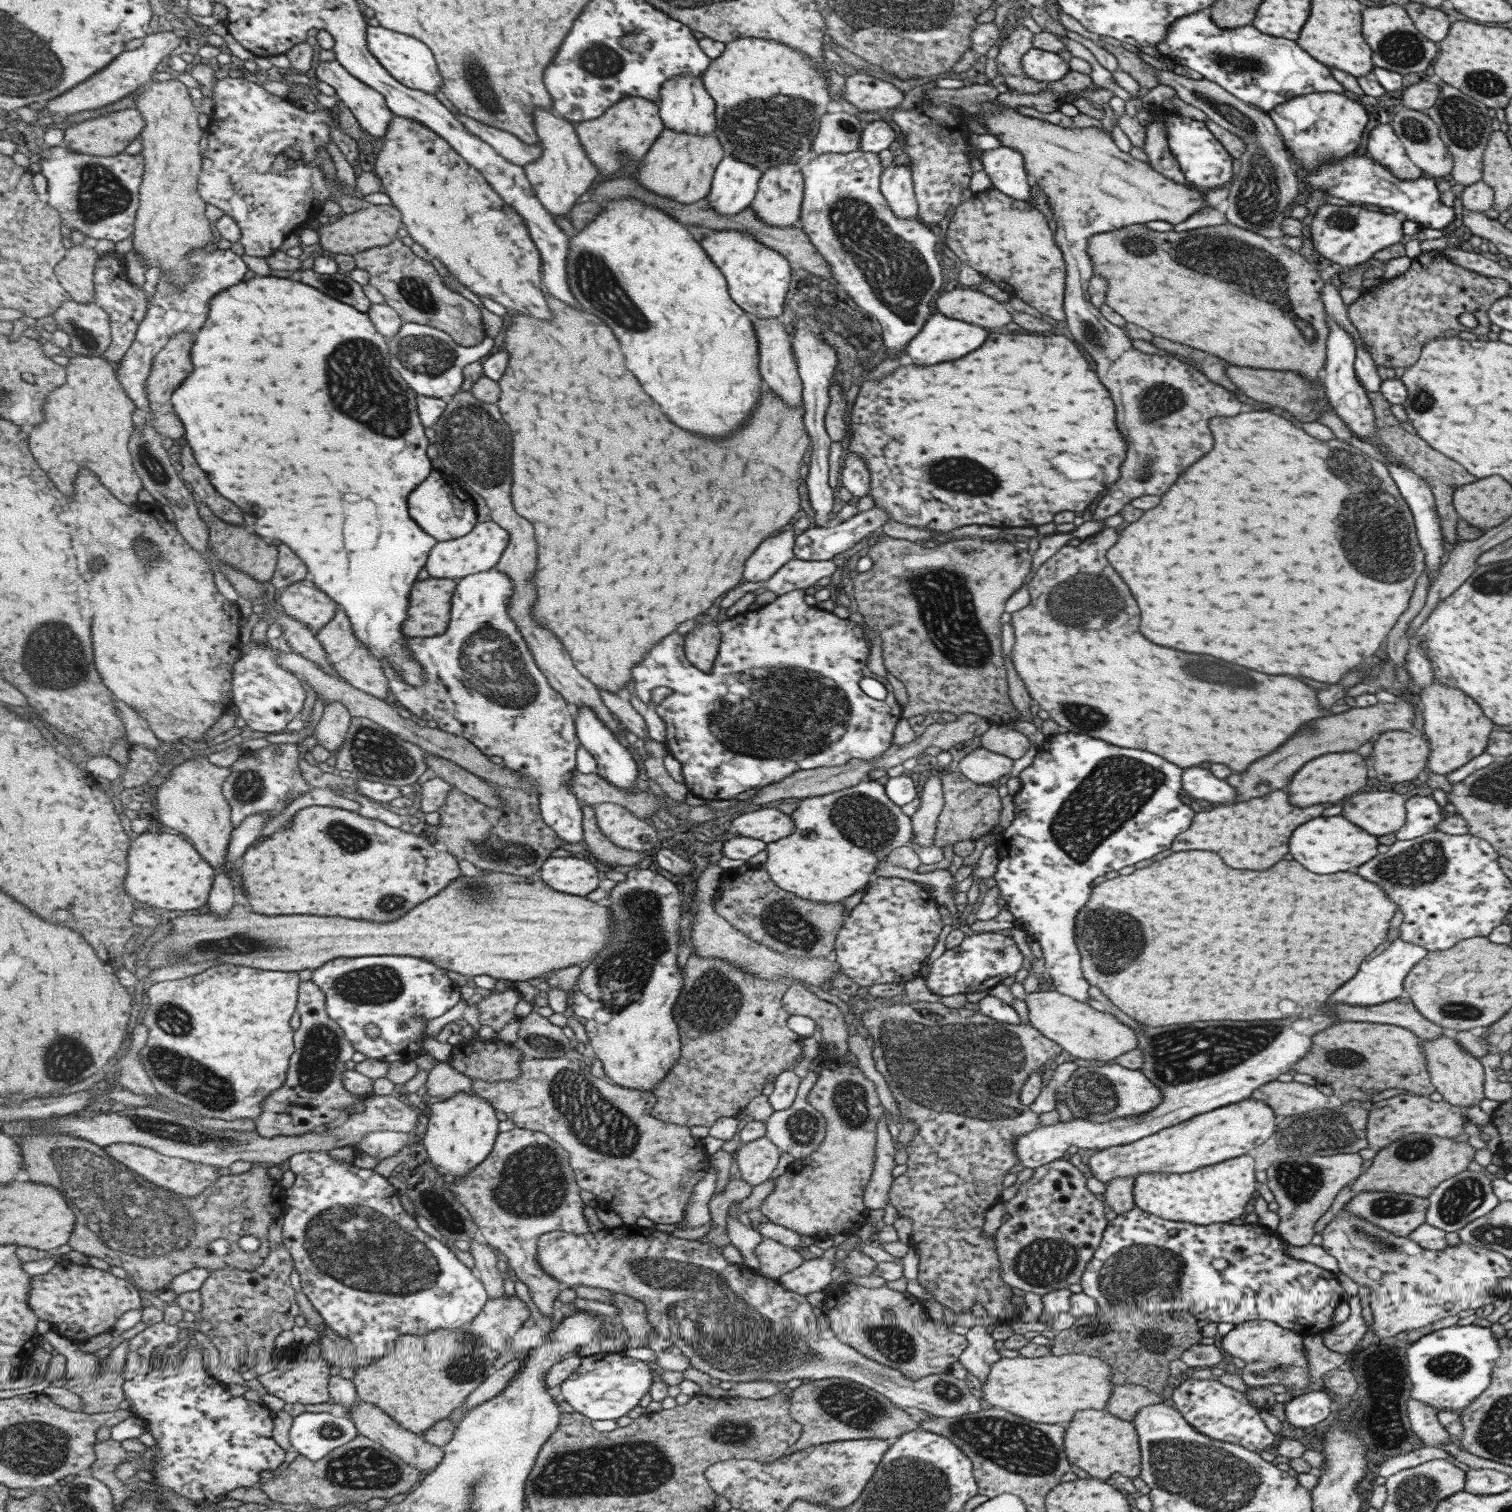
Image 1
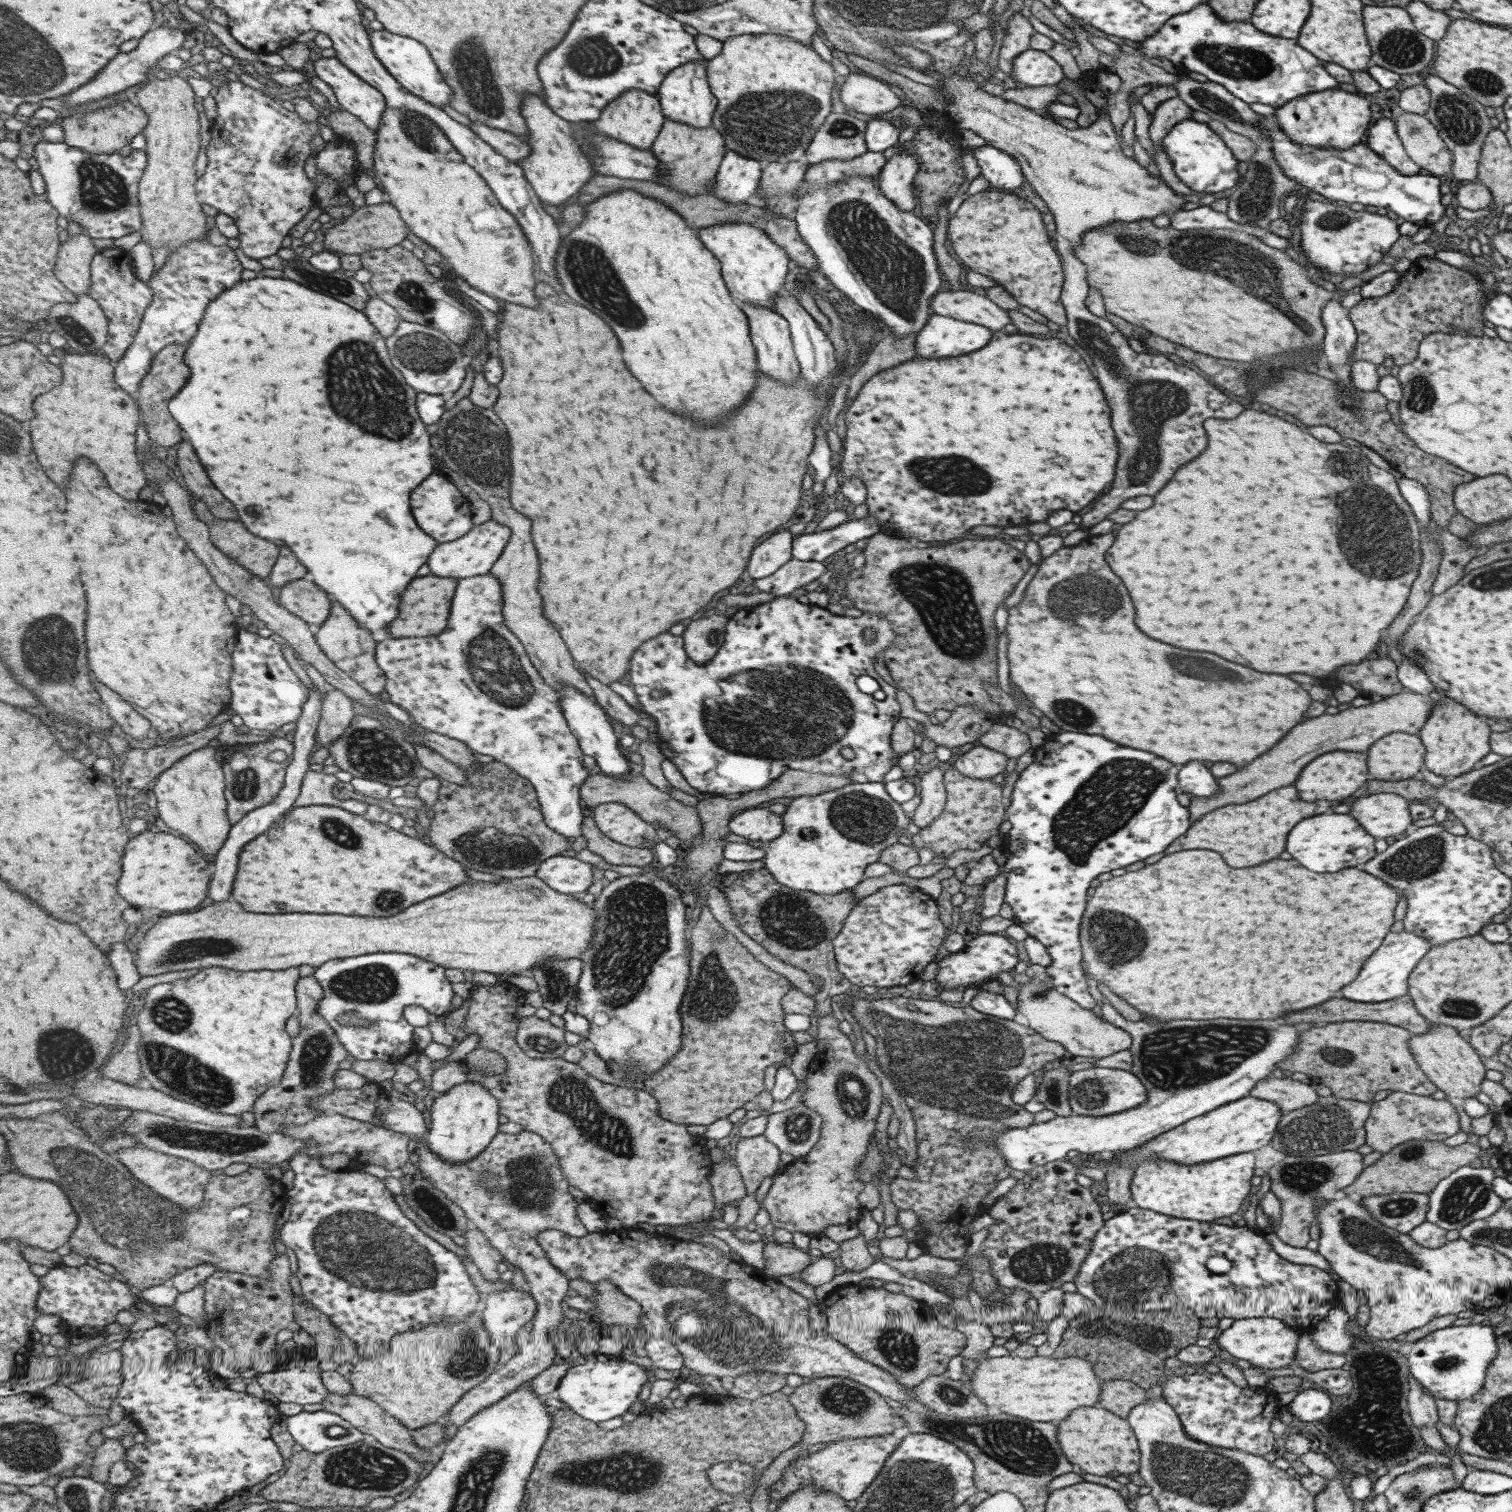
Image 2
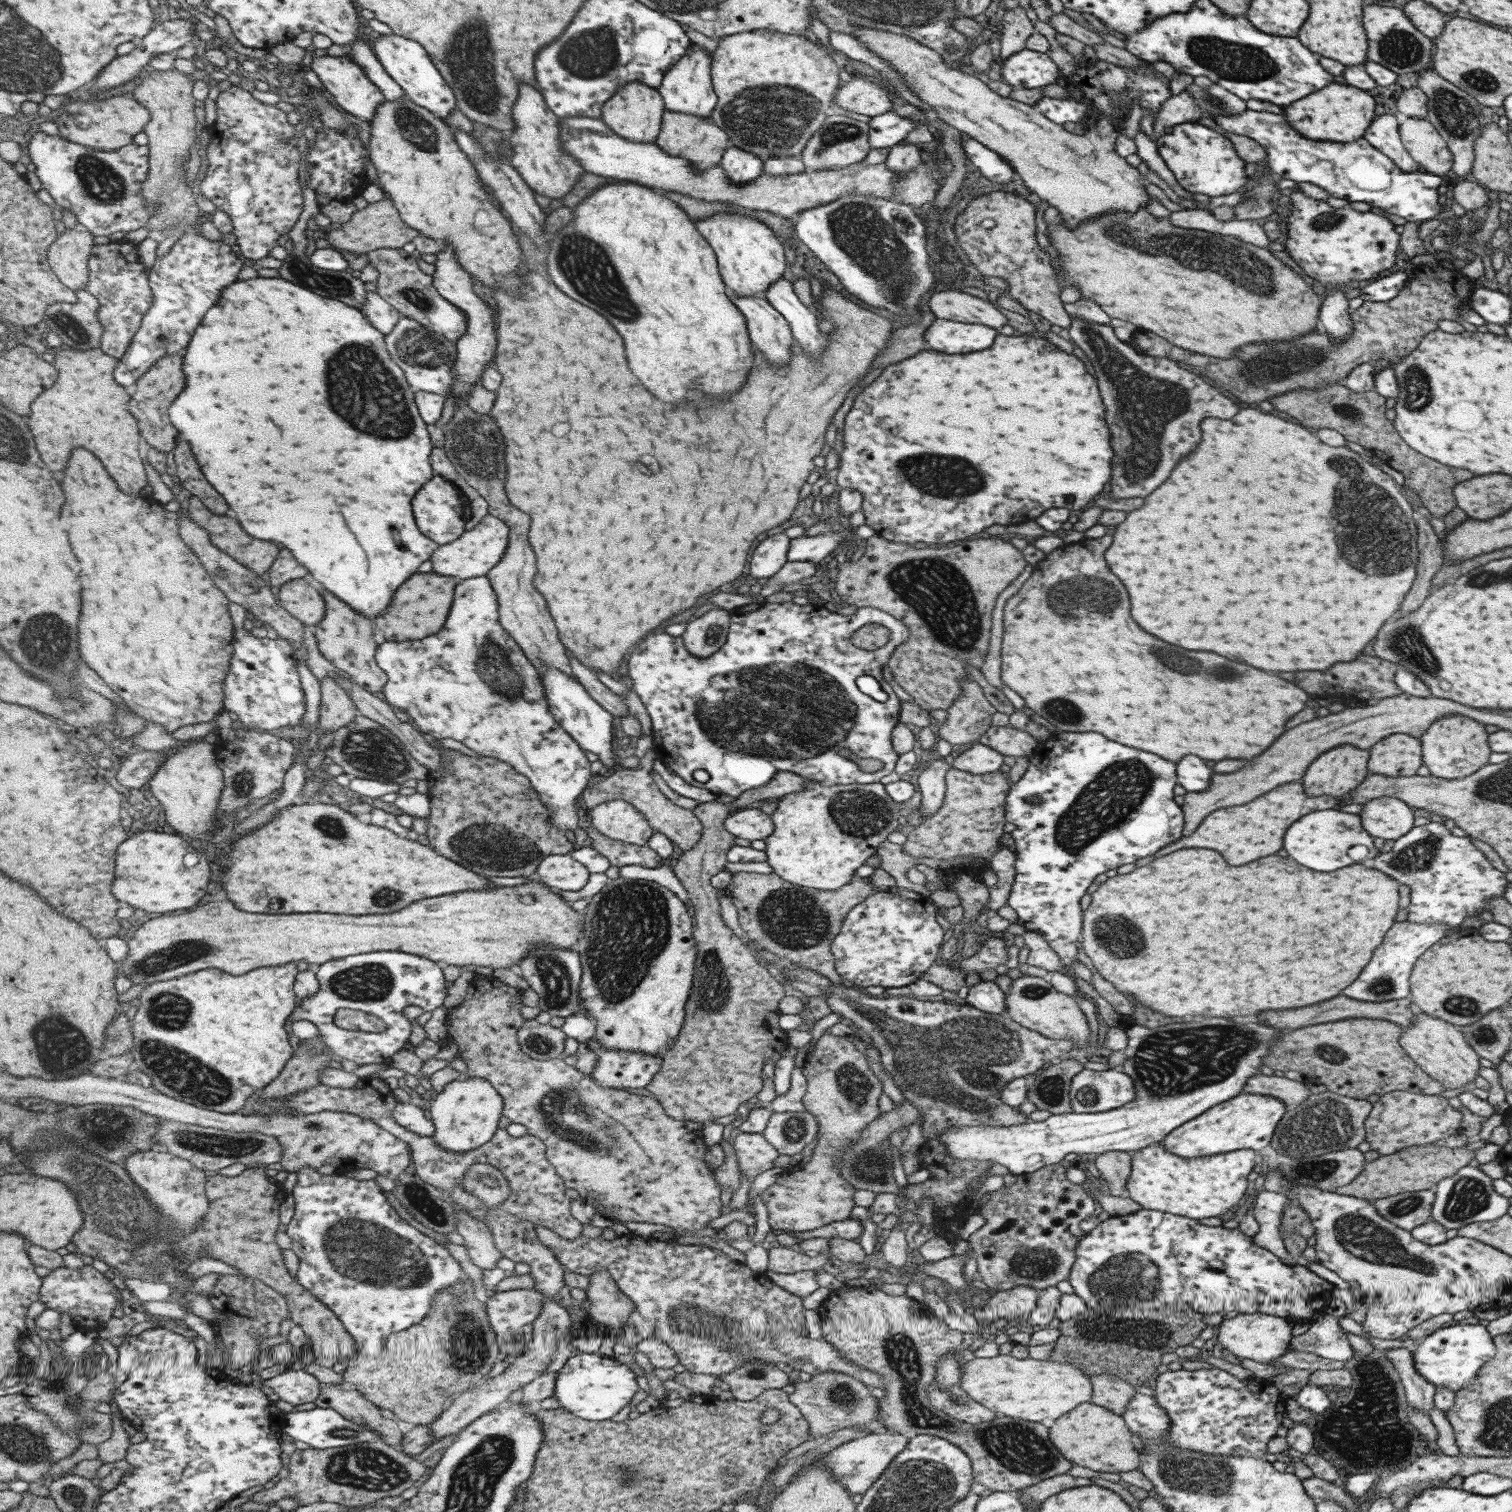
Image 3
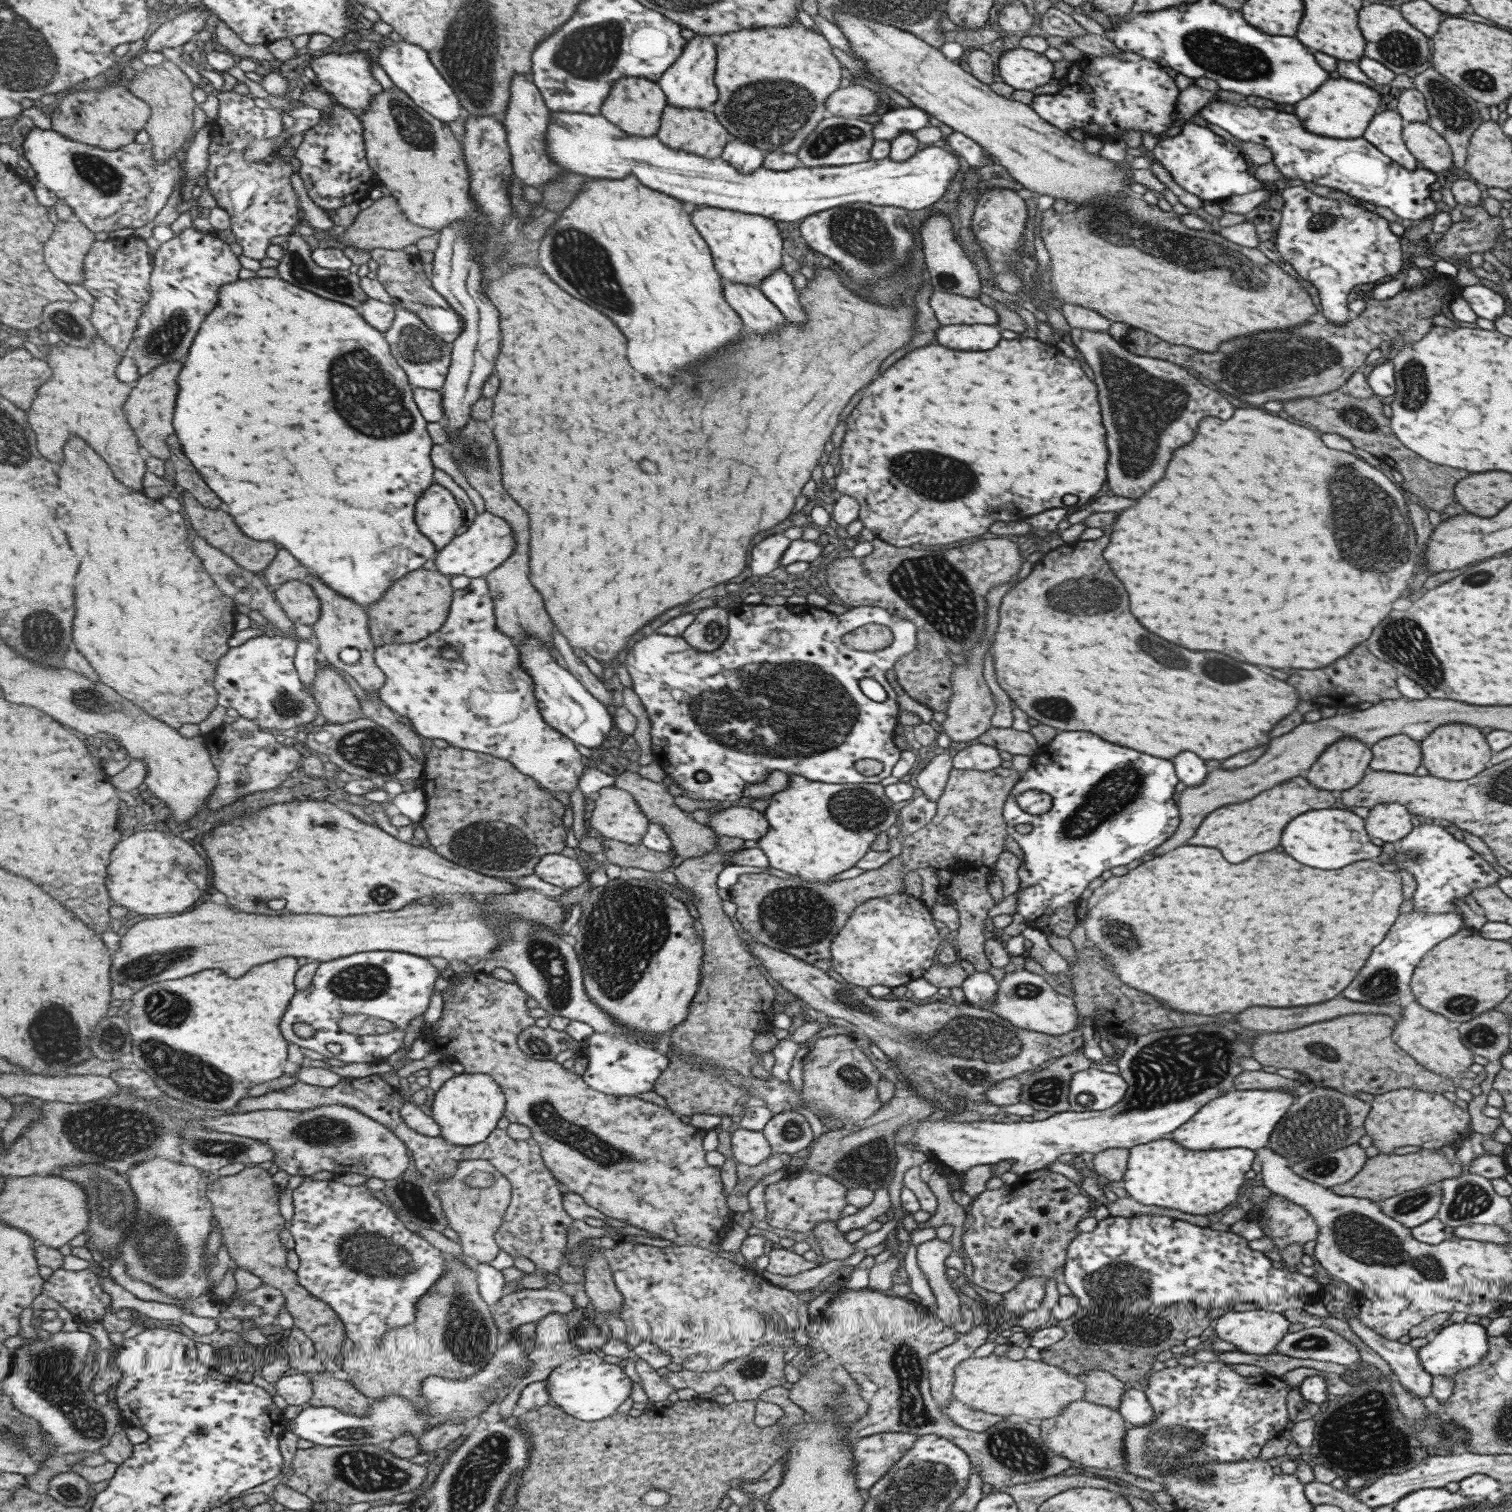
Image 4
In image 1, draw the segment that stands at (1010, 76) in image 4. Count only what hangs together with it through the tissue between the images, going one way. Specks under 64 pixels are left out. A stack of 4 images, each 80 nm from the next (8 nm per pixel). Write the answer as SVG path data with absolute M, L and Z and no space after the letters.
M1033 47L1025 51L1020 63L1026 76L1036 82L1055 83L1068 71L1068 63L1065 63L1059 55Z

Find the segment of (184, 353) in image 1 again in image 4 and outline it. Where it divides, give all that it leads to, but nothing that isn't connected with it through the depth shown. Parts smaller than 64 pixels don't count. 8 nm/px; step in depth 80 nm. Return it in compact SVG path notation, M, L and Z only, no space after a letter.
M169 362L154 368L134 384L130 392L130 398L126 400L126 416L130 425L137 432L139 442L150 453L151 456L167 460L171 459L171 448L167 446L167 438L175 434L173 418L175 418L175 402L179 394L177 378L181 374L183 364L181 362Z

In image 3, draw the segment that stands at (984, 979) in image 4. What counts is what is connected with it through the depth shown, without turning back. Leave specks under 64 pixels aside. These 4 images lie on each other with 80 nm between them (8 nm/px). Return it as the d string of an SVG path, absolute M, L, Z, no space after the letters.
M979 981L962 992L965 1004L977 1010L1001 1015L1004 1014L1004 992L993 981Z

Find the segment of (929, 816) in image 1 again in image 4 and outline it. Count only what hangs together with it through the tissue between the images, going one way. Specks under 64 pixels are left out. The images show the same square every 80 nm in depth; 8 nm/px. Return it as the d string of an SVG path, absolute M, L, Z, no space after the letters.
M949 752L937 754L915 776L915 784L917 784L918 788L922 790L922 794L929 800L936 802L942 793L949 771L953 768L951 762L952 756Z

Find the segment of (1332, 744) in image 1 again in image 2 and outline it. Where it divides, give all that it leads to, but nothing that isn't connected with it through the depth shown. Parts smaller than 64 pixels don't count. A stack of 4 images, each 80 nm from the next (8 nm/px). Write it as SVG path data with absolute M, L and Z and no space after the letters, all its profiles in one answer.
M1404 691L1397 695L1384 697L1383 700L1367 706L1350 707L1337 712L1337 714L1325 714L1325 716L1305 720L1305 722L1297 724L1295 728L1291 728L1291 732L1287 732L1283 736L1283 740L1279 740L1279 744L1275 744L1271 748L1271 754L1265 752L1257 760L1249 762L1245 768L1239 768L1239 774L1233 772L1229 776L1217 778L1217 784L1221 788L1221 792L1217 796L1199 798L1191 795L1189 805L1186 807L1189 811L1189 819L1193 823L1199 820L1199 817L1216 808L1221 808L1221 806L1243 804L1247 800L1255 800L1257 796L1267 794L1269 790L1293 784L1295 778L1299 776L1301 768L1319 754L1335 751L1363 752L1369 749L1375 740L1379 740L1390 732L1417 735L1429 717L1429 709L1433 709L1433 707L1435 707L1435 700L1431 700L1430 695Z

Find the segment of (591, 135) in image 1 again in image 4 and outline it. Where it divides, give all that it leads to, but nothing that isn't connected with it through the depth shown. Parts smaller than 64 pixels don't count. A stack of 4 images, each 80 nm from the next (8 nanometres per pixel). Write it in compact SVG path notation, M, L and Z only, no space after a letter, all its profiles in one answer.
M623 77L617 79L603 99L600 115L629 136L650 137L659 128L660 116L666 98L659 85L643 77Z

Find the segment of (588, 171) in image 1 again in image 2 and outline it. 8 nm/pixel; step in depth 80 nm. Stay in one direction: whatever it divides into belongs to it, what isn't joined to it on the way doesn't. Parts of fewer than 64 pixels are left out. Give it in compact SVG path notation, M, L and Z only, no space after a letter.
M526 96L522 104L522 115L526 117L531 132L528 137L523 136L523 139L531 146L532 153L517 163L524 168L526 177L543 203L564 207L567 198L575 196L589 182L590 176L595 175L593 165L582 152L569 121L559 116L540 96Z

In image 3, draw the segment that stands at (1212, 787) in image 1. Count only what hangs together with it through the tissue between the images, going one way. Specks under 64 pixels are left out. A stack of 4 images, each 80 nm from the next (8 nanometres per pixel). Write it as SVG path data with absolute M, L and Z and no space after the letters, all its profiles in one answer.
M1187 754L1175 764L1176 784L1181 785L1186 792L1201 792L1209 784L1209 768L1201 758Z

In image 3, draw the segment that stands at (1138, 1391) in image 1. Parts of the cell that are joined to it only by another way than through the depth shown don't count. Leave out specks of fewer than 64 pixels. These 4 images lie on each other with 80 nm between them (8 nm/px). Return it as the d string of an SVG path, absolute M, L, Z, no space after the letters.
M1112 1372L1088 1375L1088 1379L1091 1381L1090 1402L1118 1415L1135 1394L1133 1386Z

